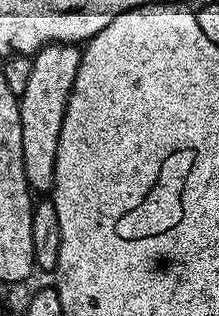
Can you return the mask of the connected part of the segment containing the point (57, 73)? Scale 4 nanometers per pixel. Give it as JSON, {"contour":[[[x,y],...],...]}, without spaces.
{"contour":[[[50,43],[31,56],[30,82],[26,85],[26,93],[18,97],[20,116],[22,117],[22,161],[26,169],[26,181],[33,192],[51,192],[58,153],[58,137],[62,133],[62,121],[66,113],[68,98],[74,85],[74,77],[78,77],[81,48],[70,43]]]}

